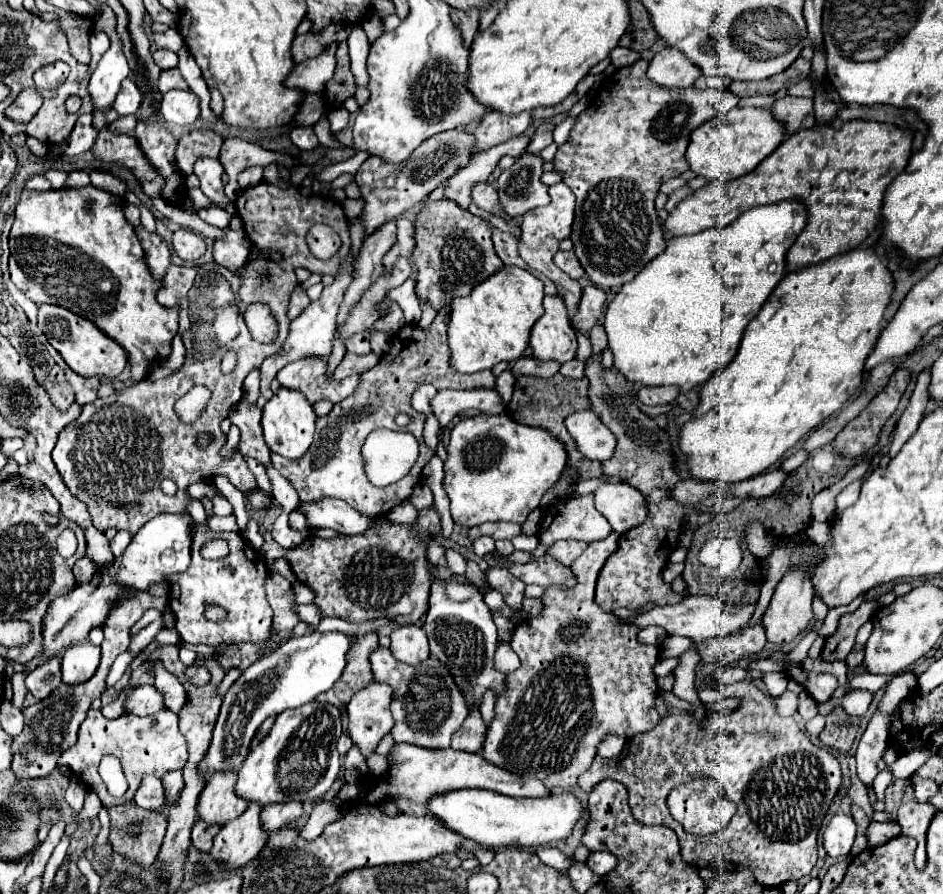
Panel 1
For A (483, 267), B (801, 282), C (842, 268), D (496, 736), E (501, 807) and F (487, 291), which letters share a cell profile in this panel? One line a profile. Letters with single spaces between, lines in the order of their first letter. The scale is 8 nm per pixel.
A
B C
D
E
F

